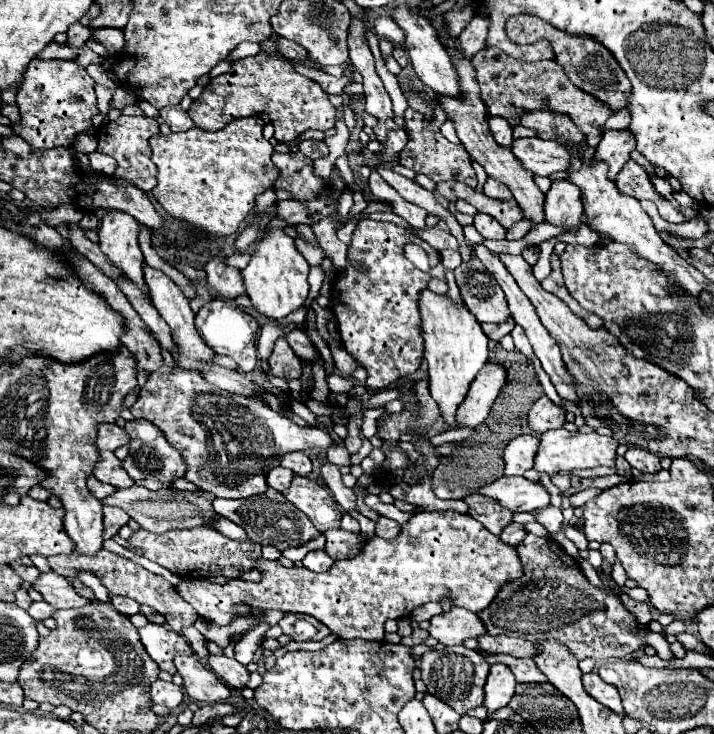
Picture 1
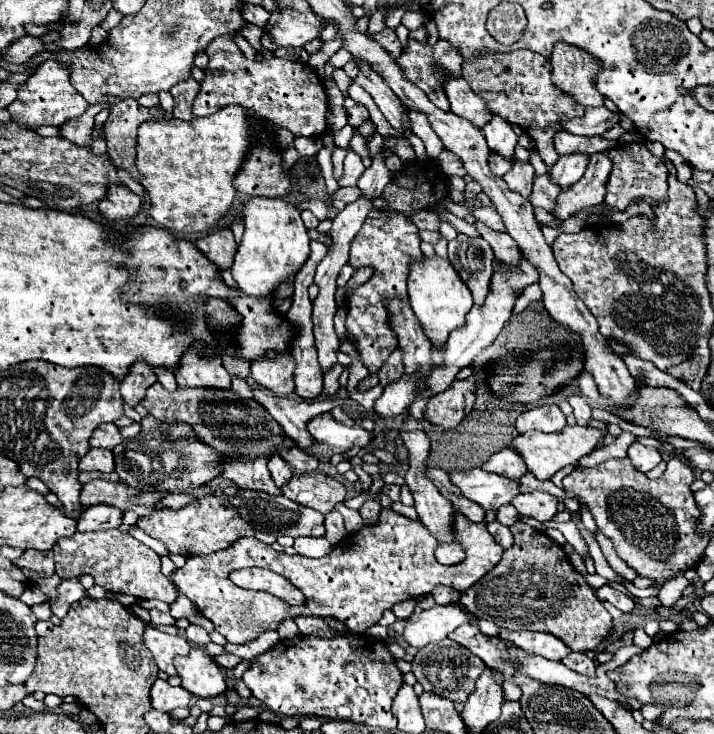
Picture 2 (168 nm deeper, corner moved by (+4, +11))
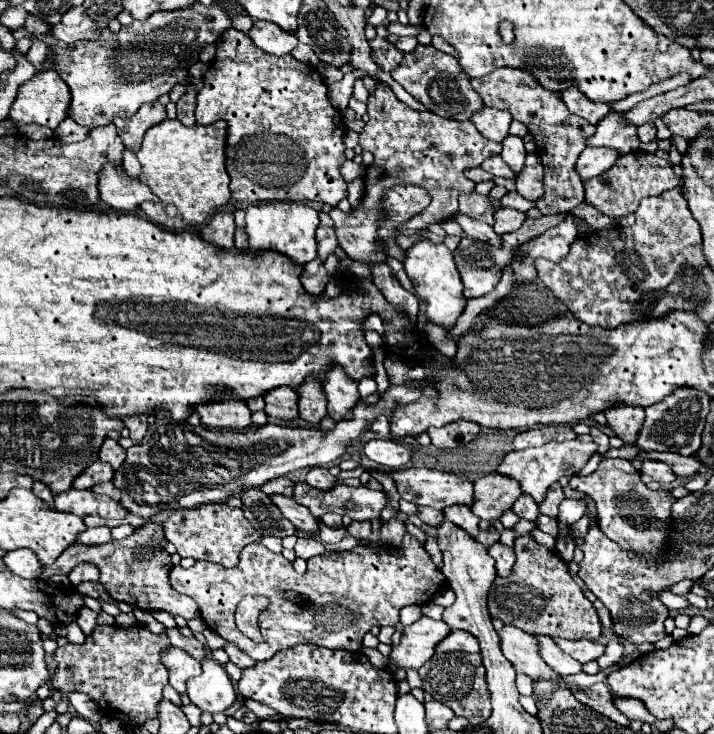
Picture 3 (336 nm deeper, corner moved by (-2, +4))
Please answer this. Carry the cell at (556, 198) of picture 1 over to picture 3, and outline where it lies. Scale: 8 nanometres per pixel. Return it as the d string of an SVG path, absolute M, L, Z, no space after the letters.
M586 148L576 164L576 170L582 180L588 180L590 176L598 176L606 172L616 160L620 158L620 152L612 148Z

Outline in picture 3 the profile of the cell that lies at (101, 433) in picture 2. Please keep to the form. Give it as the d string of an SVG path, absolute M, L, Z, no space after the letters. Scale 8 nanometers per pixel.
M106 438L104 444L102 444L102 448L100 448L100 460L108 462L112 466L112 470L116 470L116 468L120 468L120 464L124 464L126 450L120 448L116 440Z

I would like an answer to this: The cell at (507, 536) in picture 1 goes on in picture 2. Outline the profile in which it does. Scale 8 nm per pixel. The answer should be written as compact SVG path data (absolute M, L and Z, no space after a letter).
M492 521L492 523L488 523L488 531L492 533L492 537L494 537L504 549L512 547L514 537L512 537L512 533L510 533L510 529L508 529L506 525L502 525L500 521Z

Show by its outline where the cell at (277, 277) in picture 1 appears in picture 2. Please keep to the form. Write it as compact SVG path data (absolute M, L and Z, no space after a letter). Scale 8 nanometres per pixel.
M252 197L244 205L244 237L232 265L232 277L240 291L252 297L272 295L280 283L302 269L306 257L310 257L310 239L294 205L266 197Z

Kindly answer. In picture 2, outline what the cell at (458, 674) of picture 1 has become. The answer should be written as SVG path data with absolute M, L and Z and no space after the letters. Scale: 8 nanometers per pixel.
M450 641L450 645L426 645L420 649L412 661L412 673L416 675L418 683L424 687L424 691L436 693L440 697L446 697L450 701L462 701L466 703L468 695L474 691L474 681L484 671L484 663L480 657L472 655L466 647Z

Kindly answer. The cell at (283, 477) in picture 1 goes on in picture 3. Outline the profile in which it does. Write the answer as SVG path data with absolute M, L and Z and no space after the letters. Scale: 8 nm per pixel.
M276 478L276 480L268 480L268 484L262 484L260 490L268 496L272 494L280 494L280 496L292 496L292 490L294 490L294 482L288 480L288 478Z

